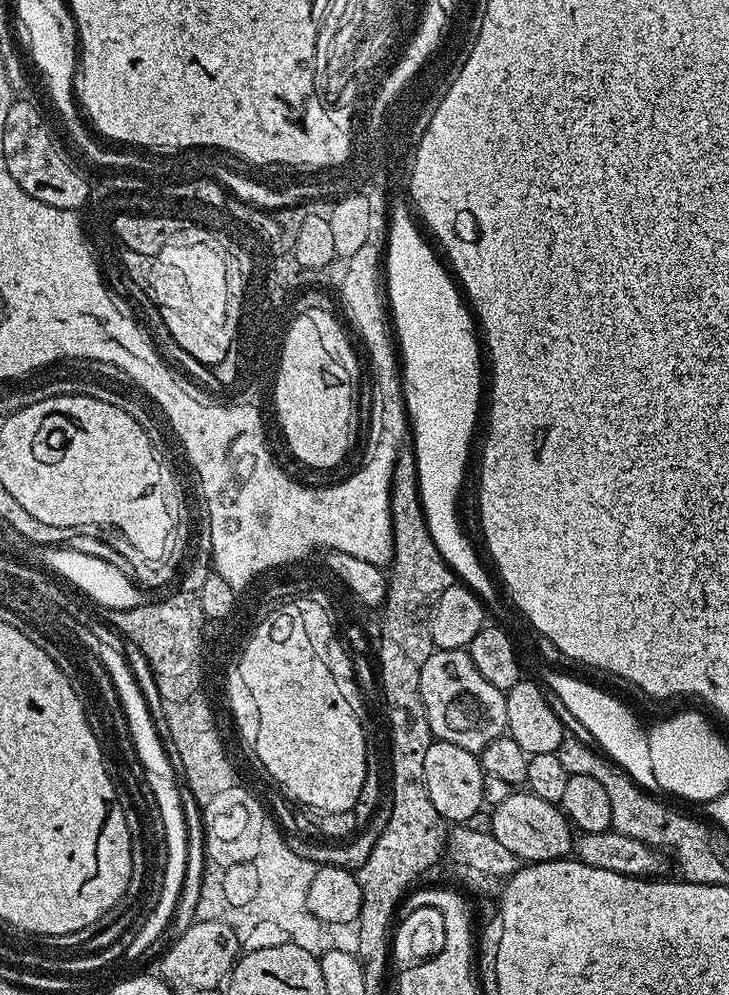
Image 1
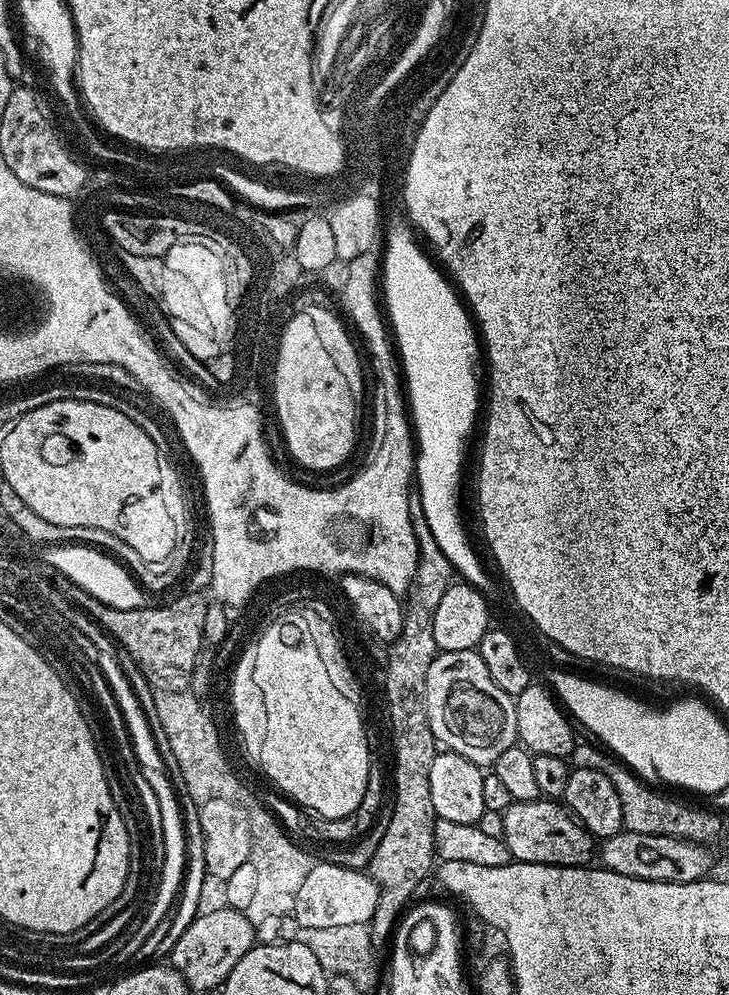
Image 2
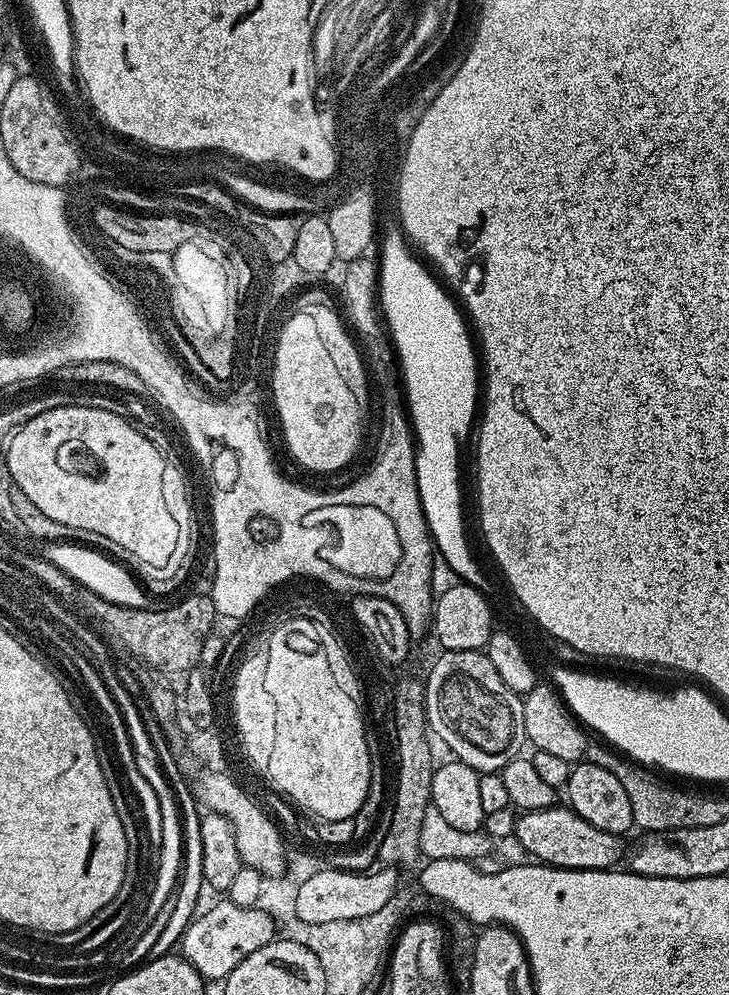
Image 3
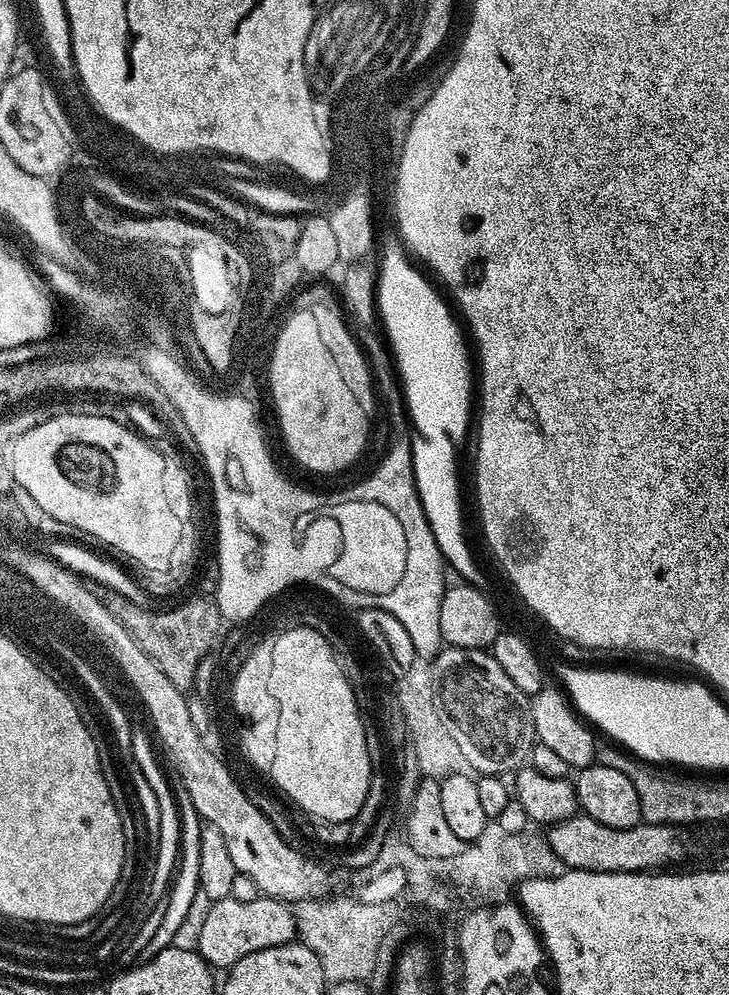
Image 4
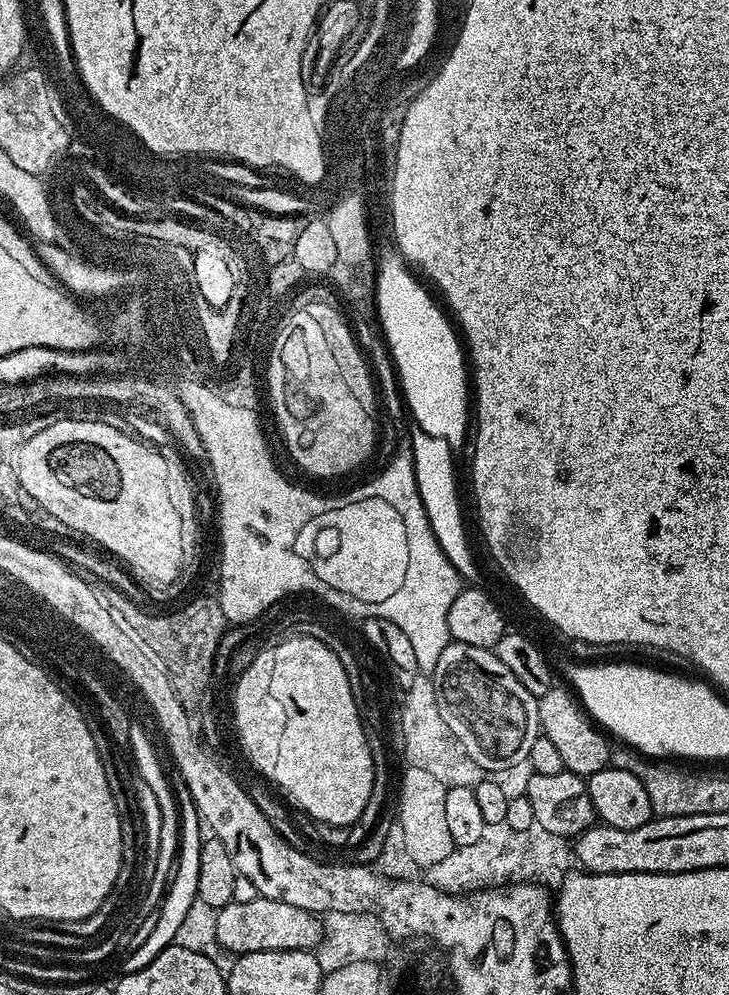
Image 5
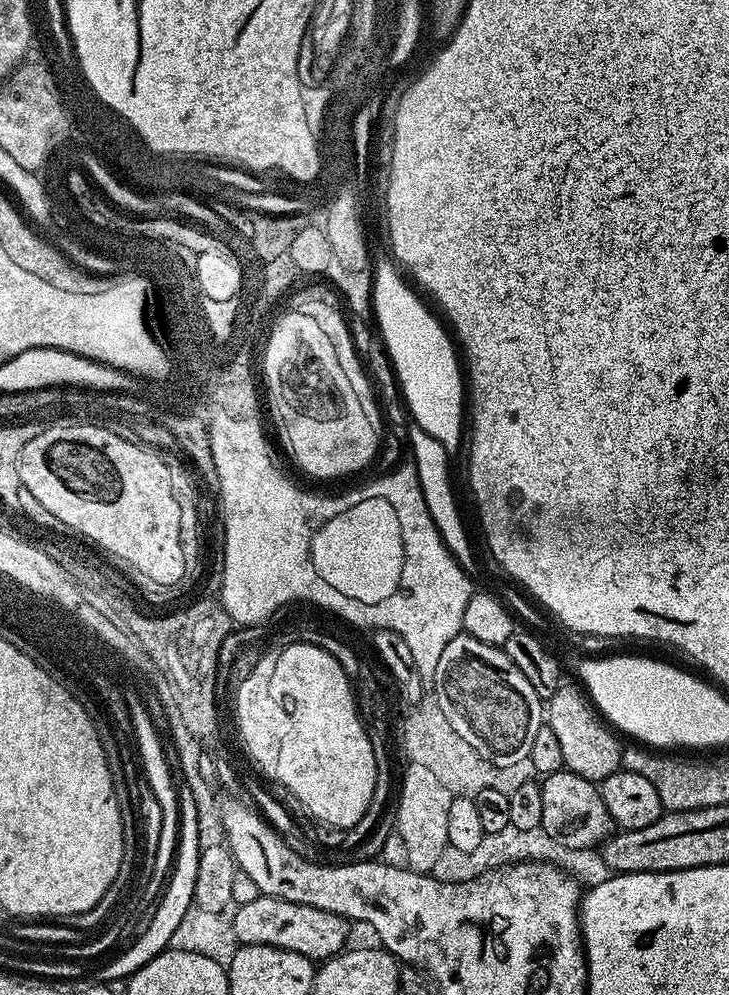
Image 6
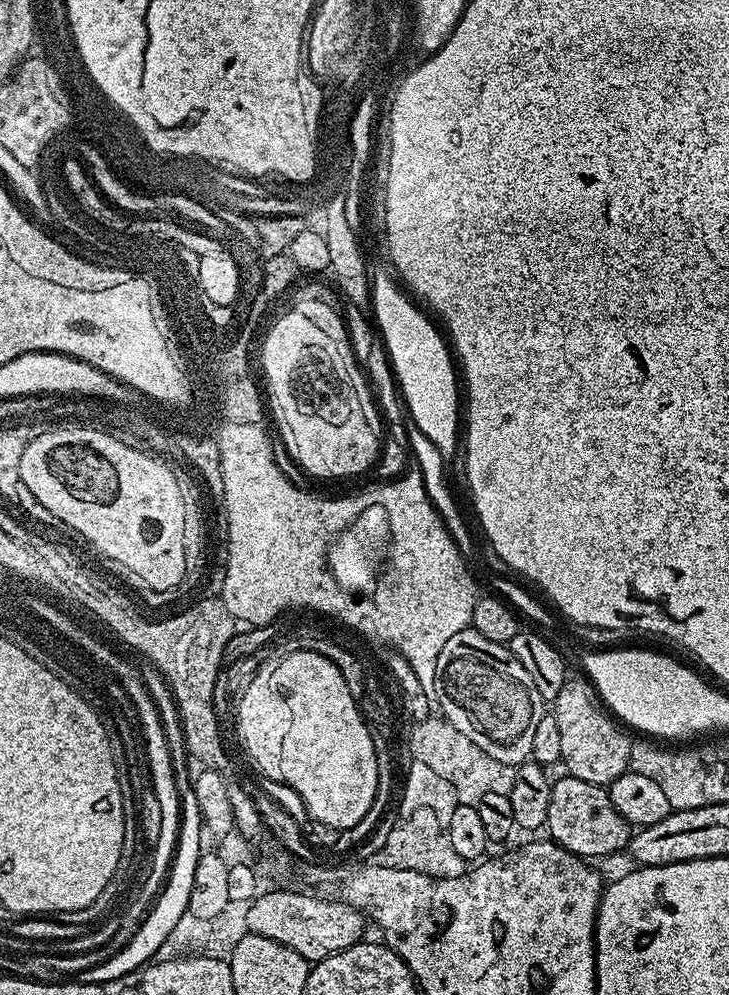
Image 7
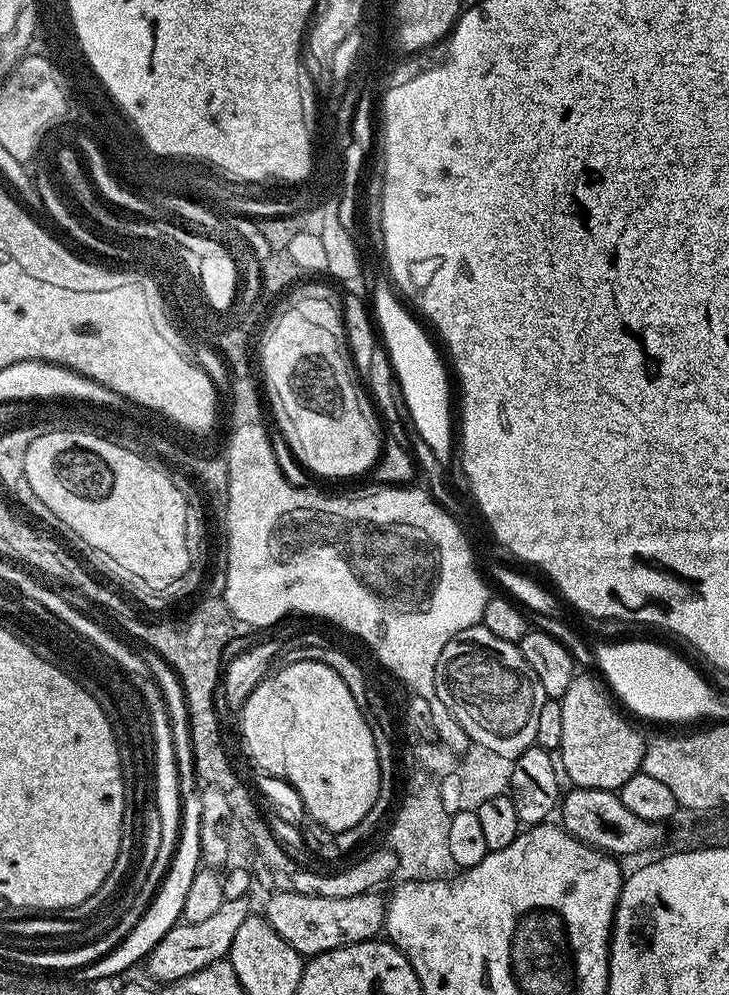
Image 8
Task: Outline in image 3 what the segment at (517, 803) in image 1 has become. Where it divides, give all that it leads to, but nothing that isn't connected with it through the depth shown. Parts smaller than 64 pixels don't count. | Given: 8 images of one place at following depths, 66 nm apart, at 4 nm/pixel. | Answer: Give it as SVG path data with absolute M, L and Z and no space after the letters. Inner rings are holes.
M557 806L546 810L534 810L533 812L520 812L516 817L515 843L524 848L529 857L535 858L539 863L553 868L569 868L575 872L602 872L612 870L616 864L625 859L626 844L621 837L610 834L606 830L598 830L598 826L590 826L586 818L582 818L577 812L567 806Z

